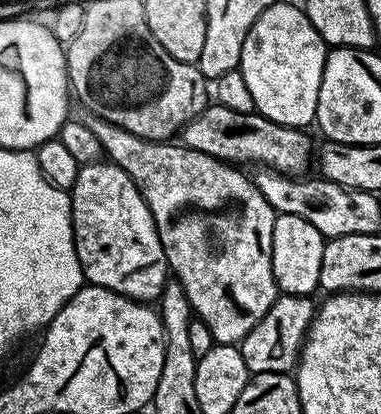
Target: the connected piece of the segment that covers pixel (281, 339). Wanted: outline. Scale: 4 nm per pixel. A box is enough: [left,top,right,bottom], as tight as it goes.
[240,294,316,374]

